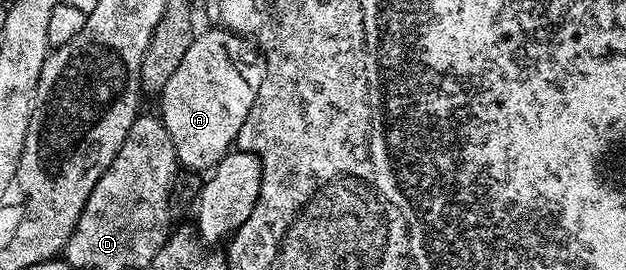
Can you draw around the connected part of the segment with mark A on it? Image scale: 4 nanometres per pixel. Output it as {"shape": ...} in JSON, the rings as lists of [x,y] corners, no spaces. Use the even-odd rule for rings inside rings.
{"shape":[[[211,29],[197,33],[190,48],[186,48],[186,56],[182,56],[182,64],[174,68],[174,76],[166,80],[158,95],[158,117],[170,132],[177,163],[197,172],[211,171],[233,149],[264,79],[263,57],[245,35]]]}

